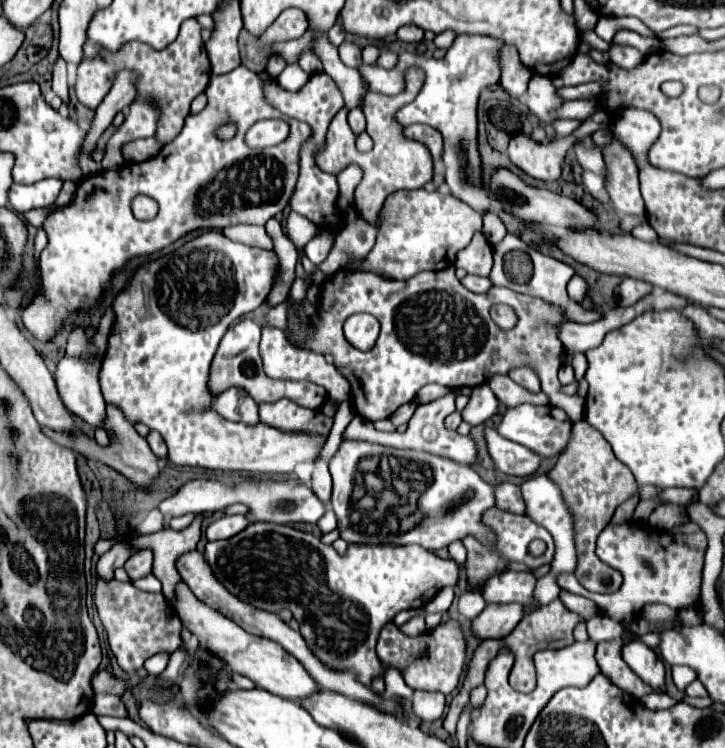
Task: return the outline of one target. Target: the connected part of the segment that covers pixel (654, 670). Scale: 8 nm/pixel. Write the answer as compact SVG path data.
M632 641L622 649L622 657L630 665L630 669L648 685L656 689L664 687L664 663L648 645L644 645L642 641Z

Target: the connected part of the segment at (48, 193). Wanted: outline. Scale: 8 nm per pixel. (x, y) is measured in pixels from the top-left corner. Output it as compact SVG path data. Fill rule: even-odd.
M42 179L32 185L14 183L10 189L10 207L18 213L26 213L38 207L48 207L54 203L60 189L62 189L62 179Z

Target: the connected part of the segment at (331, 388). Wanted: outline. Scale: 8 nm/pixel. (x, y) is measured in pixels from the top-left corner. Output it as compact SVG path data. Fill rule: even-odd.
M264 329L262 341L260 341L260 353L264 361L264 371L272 379L290 379L290 381L312 381L316 385L322 385L326 389L329 398L336 401L348 401L350 399L350 385L340 375L333 364L326 362L323 355L317 353L306 353L296 347L292 347L286 339L286 335L278 329Z

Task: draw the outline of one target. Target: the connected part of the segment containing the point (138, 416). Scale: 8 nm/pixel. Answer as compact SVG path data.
M212 229L212 231L206 231L206 233L198 235L196 239L188 241L188 243L184 243L174 253L168 253L168 255L162 255L160 259L142 263L132 273L132 277L126 283L126 287L120 289L114 295L112 309L114 309L116 317L114 317L114 325L110 329L108 349L106 349L106 355L102 359L102 371L100 371L102 395L104 395L104 399L108 403L118 405L124 411L124 415L128 417L130 423L138 423L140 421L140 423L148 425L150 429L158 431L164 437L166 445L168 445L168 457L170 457L170 461L174 465L190 465L190 467L202 467L202 469L212 469L212 471L246 471L246 473L278 473L278 475L286 475L286 473L292 473L294 467L300 461L304 461L304 459L316 459L318 457L320 447L324 445L324 437L322 435L316 435L316 433L284 433L284 431L278 431L278 429L268 427L264 423L258 423L258 425L250 427L250 425L226 421L216 411L208 409L214 403L214 397L208 391L208 371L210 371L210 361L212 361L212 357L214 357L214 353L218 349L218 343L224 337L224 333L226 333L226 329L230 327L232 321L236 321L238 317L254 311L256 307L260 307L264 303L264 299L266 299L266 295L270 293L270 287L272 287L272 269L274 269L276 261L278 259L276 259L274 251L250 247L250 245L244 245L244 243L234 243L228 237L224 237L218 229Z

